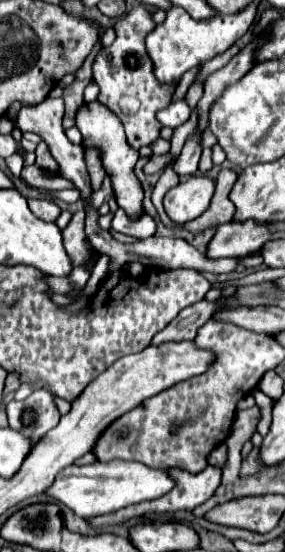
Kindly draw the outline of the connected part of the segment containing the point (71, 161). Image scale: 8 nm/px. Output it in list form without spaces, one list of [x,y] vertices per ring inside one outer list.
[[[44,99],[42,103],[38,105],[32,105],[32,107],[22,107],[18,117],[16,117],[16,123],[22,131],[32,131],[36,135],[42,137],[42,141],[48,145],[52,157],[58,161],[60,169],[62,169],[62,177],[70,179],[76,189],[80,191],[82,199],[86,199],[92,189],[90,189],[90,183],[88,183],[88,171],[86,171],[86,165],[84,165],[84,147],[82,145],[74,145],[68,141],[64,129],[62,129],[62,115],[64,115],[64,101],[62,99]]]

